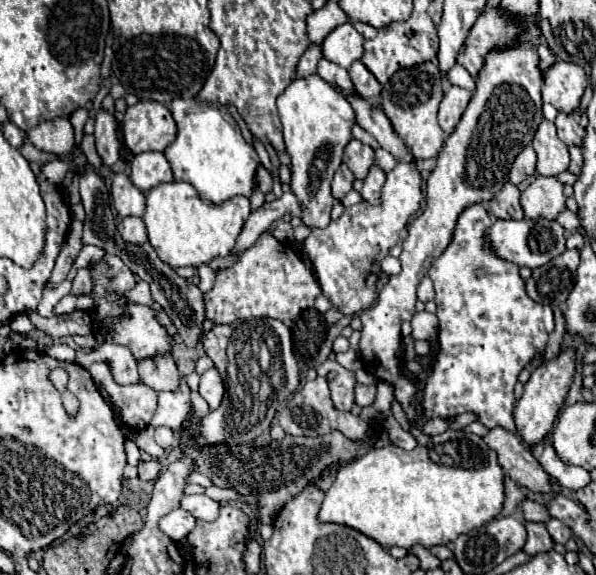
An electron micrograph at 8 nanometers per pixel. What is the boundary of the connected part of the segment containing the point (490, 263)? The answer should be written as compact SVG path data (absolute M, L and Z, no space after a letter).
M481 203L467 207L455 227L453 241L445 249L441 257L437 257L429 269L429 277L435 285L435 303L439 317L439 335L437 335L437 355L433 363L433 371L425 381L423 389L423 417L425 419L451 419L459 413L475 413L479 423L485 427L503 427L517 435L513 421L513 387L521 369L533 361L537 351L545 349L549 333L555 329L553 325L553 309L549 305L535 303L525 293L525 281L519 275L519 267L499 259L491 251L483 247L483 233L489 229L491 217Z

